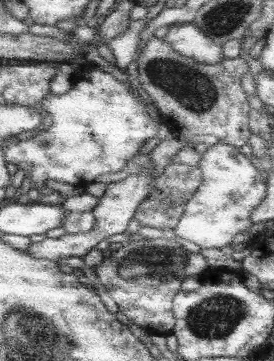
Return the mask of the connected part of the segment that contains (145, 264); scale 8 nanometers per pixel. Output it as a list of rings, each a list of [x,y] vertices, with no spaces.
[[[136,236],[128,238],[120,246],[120,250],[112,252],[92,270],[98,282],[106,288],[108,296],[116,302],[120,314],[128,318],[128,322],[148,330],[150,334],[166,336],[174,328],[174,296],[182,292],[182,282],[188,276],[198,276],[206,270],[206,262],[200,254],[184,250],[180,242],[172,240],[170,236],[164,236],[160,240],[146,240]]]

